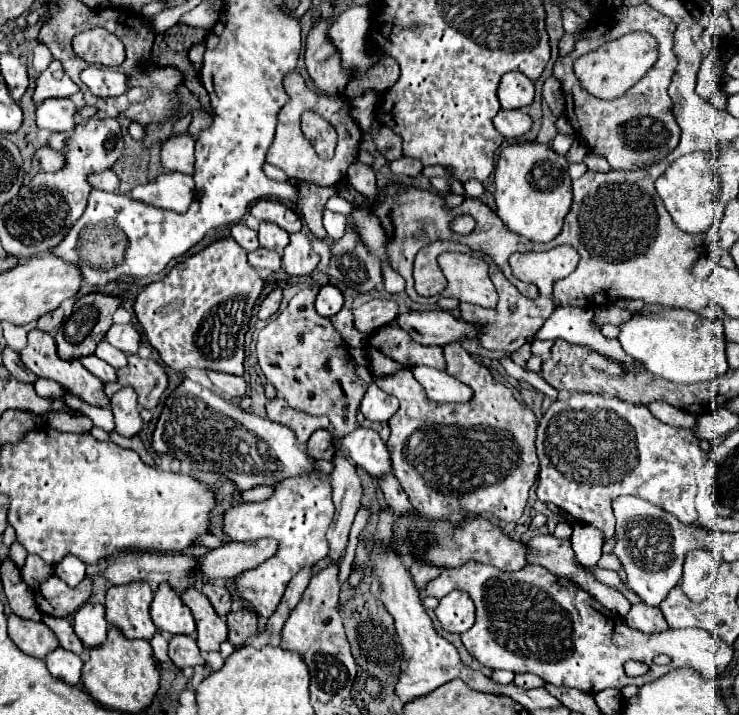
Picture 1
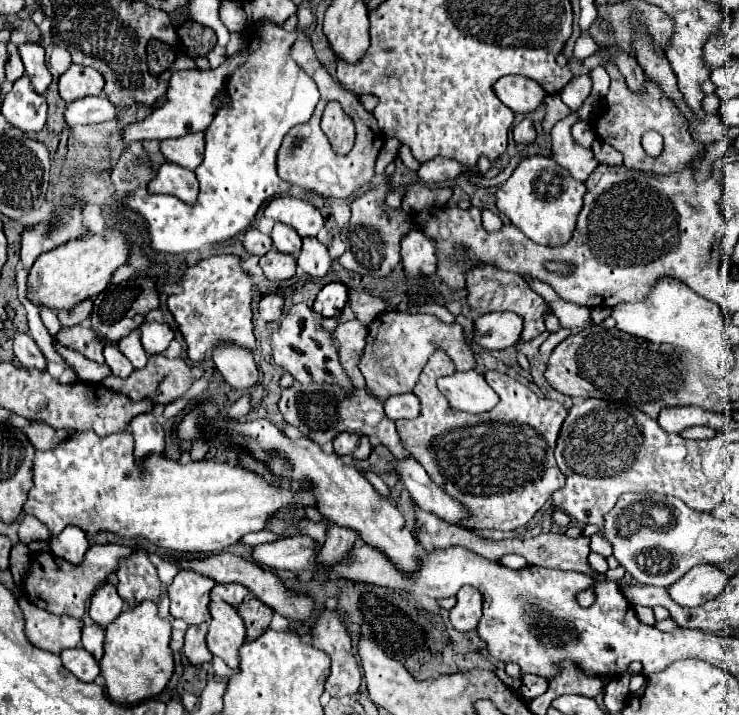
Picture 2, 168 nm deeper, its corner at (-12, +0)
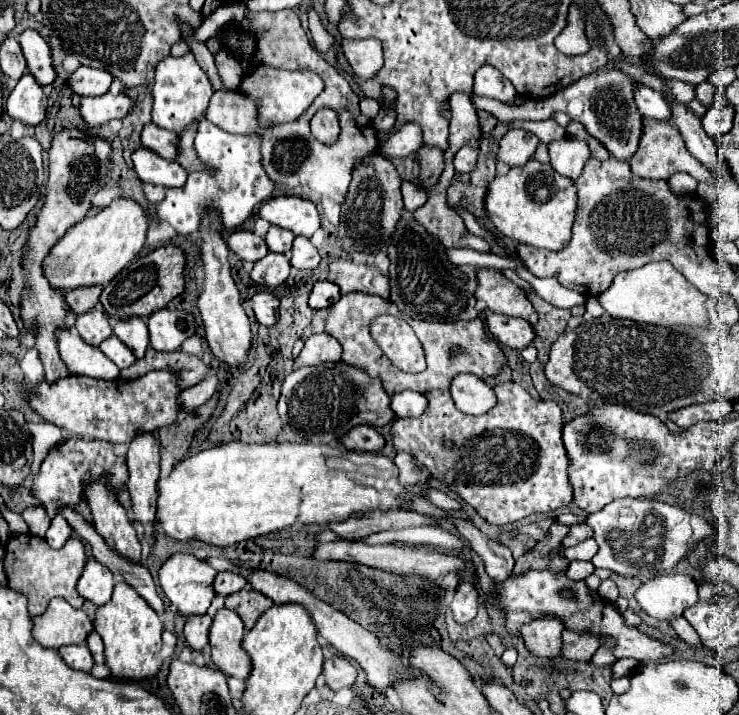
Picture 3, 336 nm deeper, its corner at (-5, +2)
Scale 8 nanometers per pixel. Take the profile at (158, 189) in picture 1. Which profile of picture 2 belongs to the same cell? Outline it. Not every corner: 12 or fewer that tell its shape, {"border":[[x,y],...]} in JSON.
{"border":[[164,162],[148,192],[172,194],[186,204],[198,196],[192,170]]}

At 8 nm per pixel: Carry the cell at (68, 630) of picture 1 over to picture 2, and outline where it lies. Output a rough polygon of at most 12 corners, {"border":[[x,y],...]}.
{"border":[[82,628],[82,646],[100,662],[104,628]]}

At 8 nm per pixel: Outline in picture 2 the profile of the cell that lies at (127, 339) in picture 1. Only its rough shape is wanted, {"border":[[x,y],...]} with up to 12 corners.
{"border":[[144,322],[142,346],[162,354],[176,336],[170,324]]}

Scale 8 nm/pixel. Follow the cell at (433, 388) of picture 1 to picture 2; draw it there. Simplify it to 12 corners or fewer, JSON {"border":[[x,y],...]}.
{"border":[[474,370],[438,378],[452,408],[482,414],[498,394]]}

